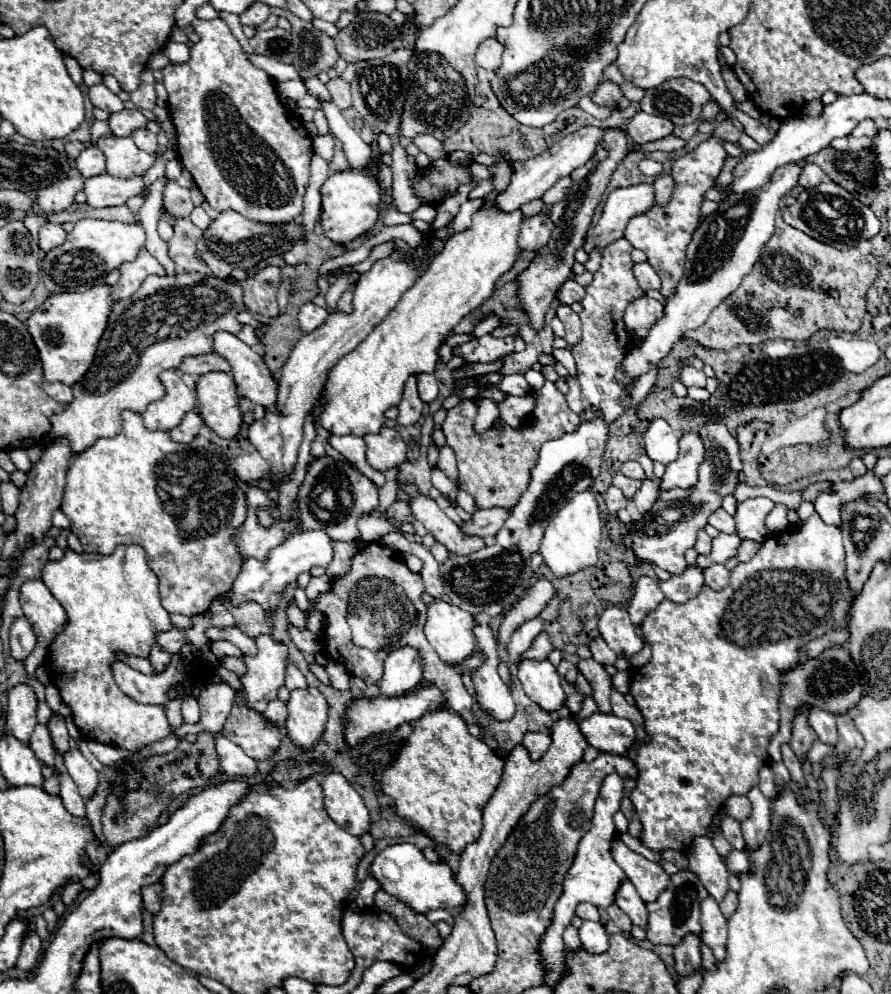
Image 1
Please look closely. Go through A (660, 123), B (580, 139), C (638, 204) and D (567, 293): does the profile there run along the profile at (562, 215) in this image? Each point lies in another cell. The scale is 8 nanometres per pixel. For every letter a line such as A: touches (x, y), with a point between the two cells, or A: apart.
A: touches (627, 134)
B: touches (592, 157)
C: touches (585, 236)
D: touches (560, 286)

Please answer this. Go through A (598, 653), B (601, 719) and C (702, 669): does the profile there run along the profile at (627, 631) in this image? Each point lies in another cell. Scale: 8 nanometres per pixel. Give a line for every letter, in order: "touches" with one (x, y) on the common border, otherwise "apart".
A: touches (608, 645)
B: apart
C: touches (640, 634)

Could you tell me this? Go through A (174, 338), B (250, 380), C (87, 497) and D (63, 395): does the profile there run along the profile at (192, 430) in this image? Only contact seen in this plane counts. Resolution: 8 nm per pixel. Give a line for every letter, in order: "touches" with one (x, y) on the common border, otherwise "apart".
A: apart
B: apart
C: touches (181, 442)
D: apart

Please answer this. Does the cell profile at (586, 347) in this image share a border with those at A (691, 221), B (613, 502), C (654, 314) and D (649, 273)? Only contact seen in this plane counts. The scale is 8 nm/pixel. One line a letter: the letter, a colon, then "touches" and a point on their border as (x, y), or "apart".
A: touches (629, 242)
B: apart
C: touches (625, 312)
D: touches (636, 279)

